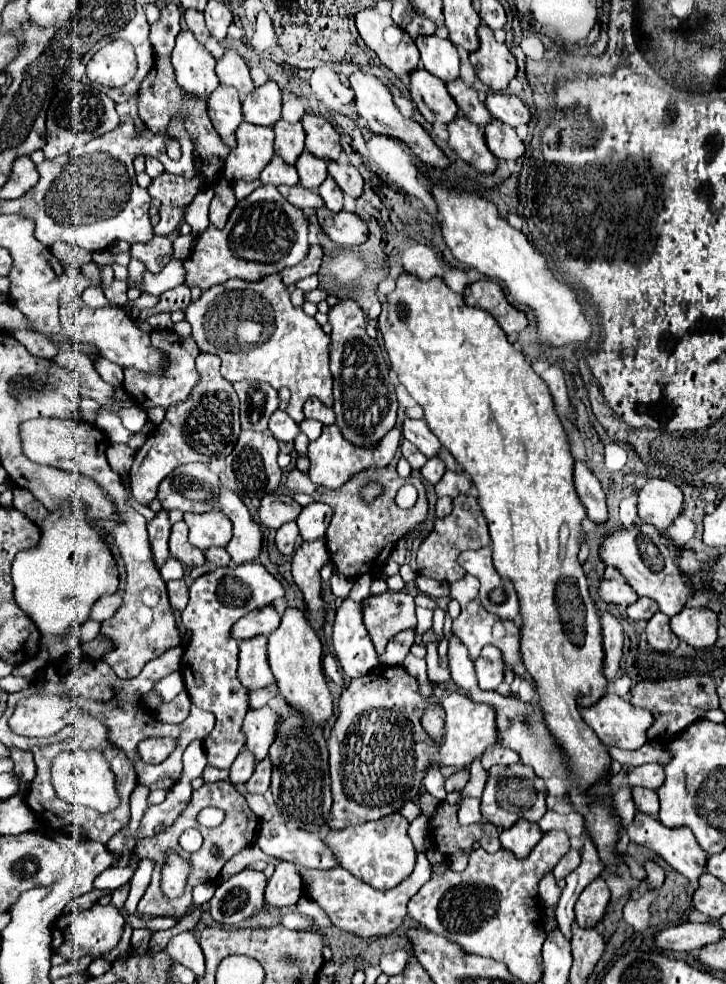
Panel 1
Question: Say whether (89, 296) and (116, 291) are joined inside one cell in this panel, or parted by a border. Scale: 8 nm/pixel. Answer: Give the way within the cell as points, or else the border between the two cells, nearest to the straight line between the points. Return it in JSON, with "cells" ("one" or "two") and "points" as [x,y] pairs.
{"cells":"two","points":[[95,285],[97,287],[100,287],[103,290],[105,297],[107,297],[107,299],[109,299],[109,301],[112,301],[114,304]]}

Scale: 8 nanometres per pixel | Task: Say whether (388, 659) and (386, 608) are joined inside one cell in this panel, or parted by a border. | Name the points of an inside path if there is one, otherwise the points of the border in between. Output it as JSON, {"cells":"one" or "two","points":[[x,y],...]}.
{"cells":"two","points":[[378,654],[385,653],[388,642],[395,635],[397,635],[397,633],[400,633],[402,630],[407,629],[415,630]]}

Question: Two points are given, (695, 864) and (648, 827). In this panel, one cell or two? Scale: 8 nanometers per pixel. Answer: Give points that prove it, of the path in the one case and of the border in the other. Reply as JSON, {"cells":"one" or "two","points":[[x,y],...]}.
{"cells":"one","points":[[690,868],[673,860],[652,831]]}

